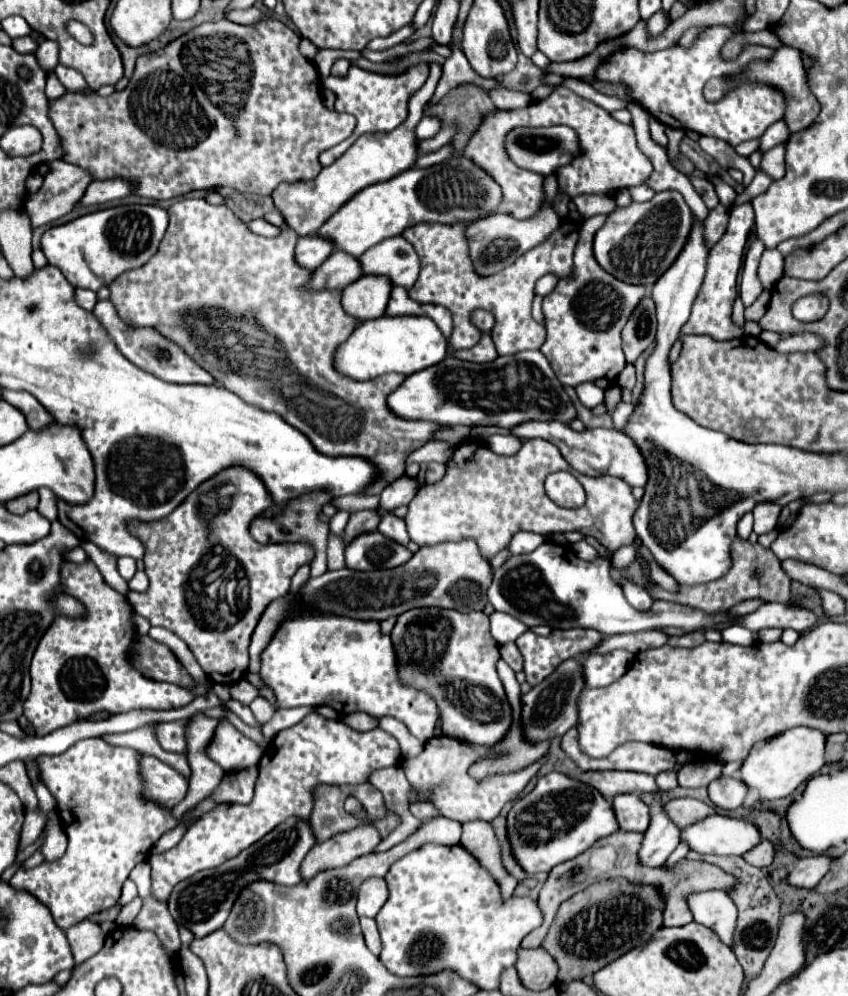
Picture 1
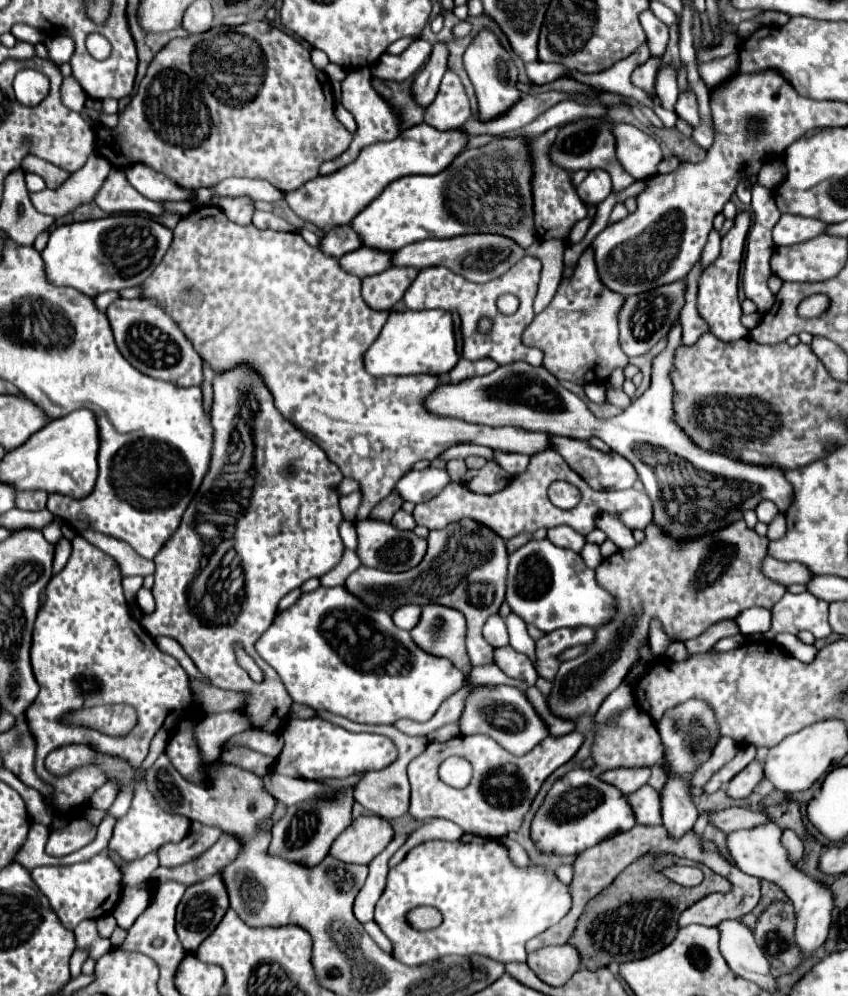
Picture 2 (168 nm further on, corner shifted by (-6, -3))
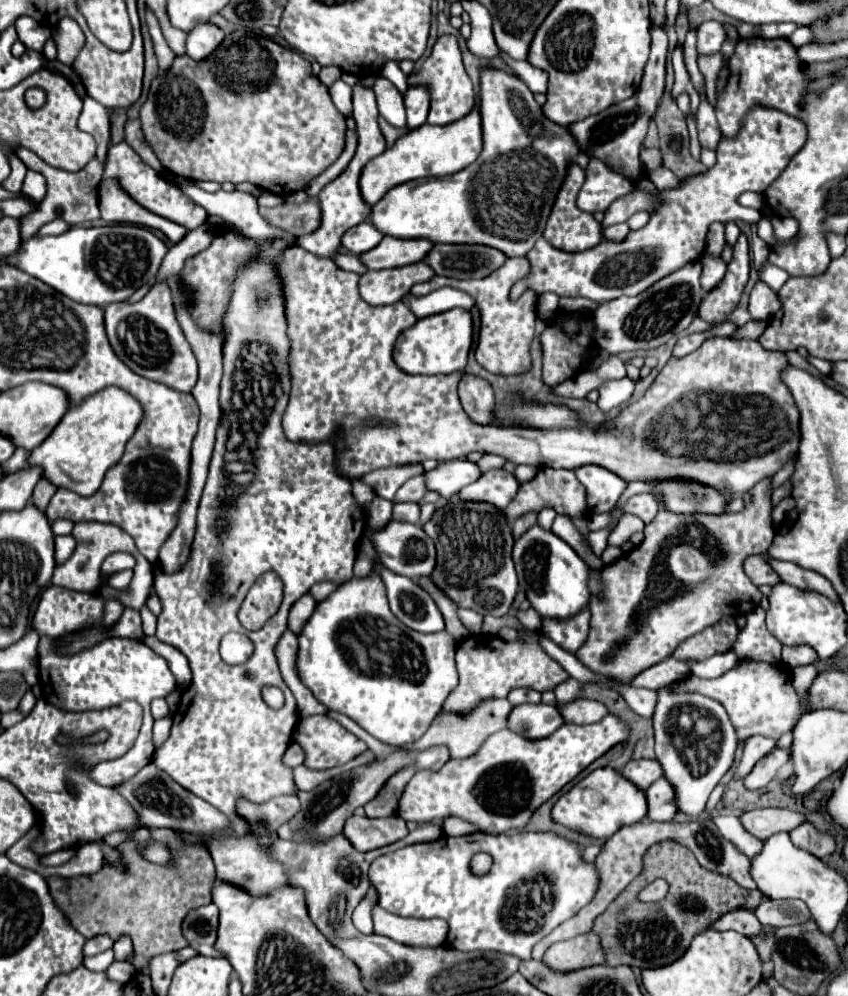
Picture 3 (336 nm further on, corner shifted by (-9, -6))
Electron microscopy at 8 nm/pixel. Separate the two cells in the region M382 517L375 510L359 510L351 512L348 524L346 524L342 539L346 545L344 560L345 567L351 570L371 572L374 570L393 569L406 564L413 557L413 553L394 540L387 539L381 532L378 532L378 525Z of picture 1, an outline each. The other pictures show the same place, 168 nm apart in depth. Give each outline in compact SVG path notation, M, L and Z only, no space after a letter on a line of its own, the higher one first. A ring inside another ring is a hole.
M359 510L351 512L348 524L346 524L342 539L345 545L348 545L352 540L361 534L378 531L382 517L375 510Z
M378 531L357 536L346 545L344 553L345 567L362 572L397 568L411 557L408 548Z

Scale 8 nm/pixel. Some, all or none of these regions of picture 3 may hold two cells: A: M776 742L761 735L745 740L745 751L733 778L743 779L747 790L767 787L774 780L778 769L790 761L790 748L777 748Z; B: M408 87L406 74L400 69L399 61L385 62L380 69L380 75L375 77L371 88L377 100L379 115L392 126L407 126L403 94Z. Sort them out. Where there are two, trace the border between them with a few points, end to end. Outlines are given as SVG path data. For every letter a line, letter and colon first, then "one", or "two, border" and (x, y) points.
A: two, border (775, 747), (768, 751), (743, 779)
B: two, border (380, 75), (385, 77), (402, 94)

